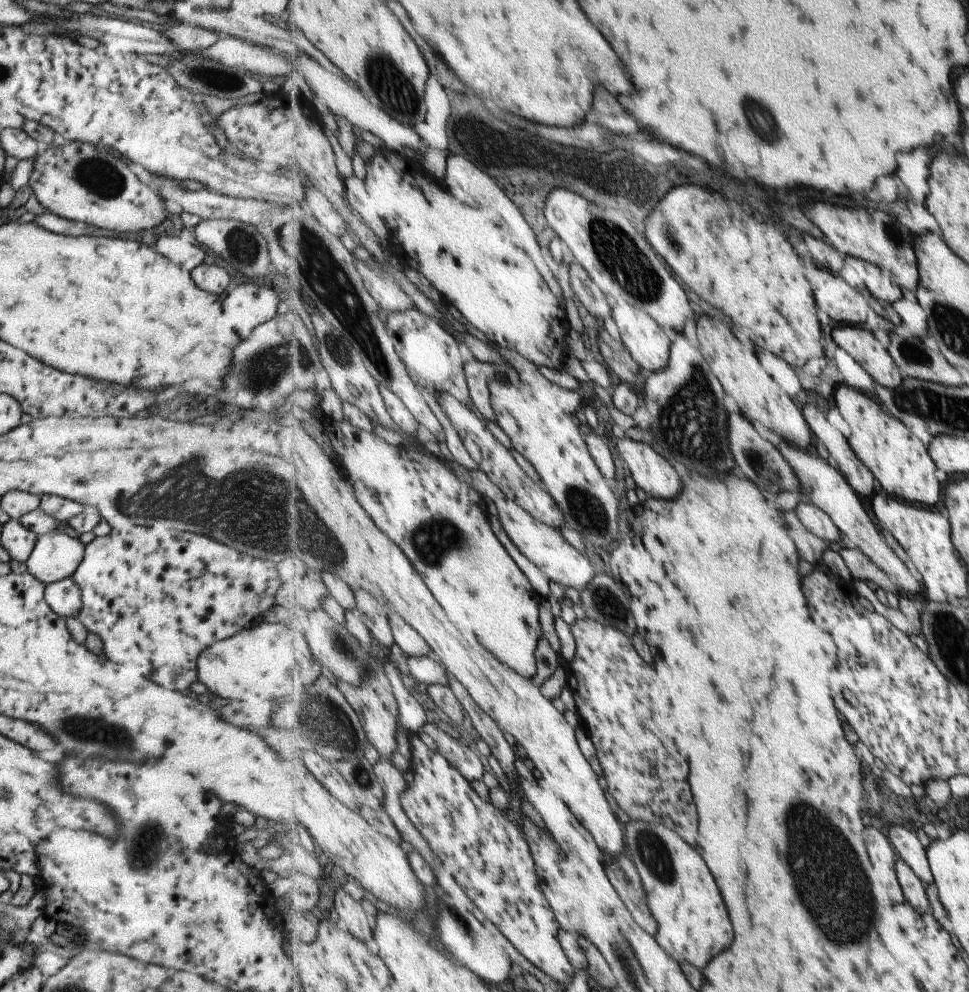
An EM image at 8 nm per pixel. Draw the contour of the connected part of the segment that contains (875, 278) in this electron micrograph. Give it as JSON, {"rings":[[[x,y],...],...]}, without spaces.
{"rings":[[[846,256],[845,259],[861,276],[868,290],[881,304],[889,303],[893,306],[903,298],[901,286],[897,284],[891,274],[885,272],[880,266],[857,257]]]}

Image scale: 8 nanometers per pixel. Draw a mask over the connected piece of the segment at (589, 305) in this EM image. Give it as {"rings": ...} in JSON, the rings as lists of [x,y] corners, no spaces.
{"rings":[[[573,262],[569,266],[569,276],[571,290],[591,315],[602,319],[612,316],[613,300],[592,276],[589,276],[589,272],[581,266],[581,263]]]}

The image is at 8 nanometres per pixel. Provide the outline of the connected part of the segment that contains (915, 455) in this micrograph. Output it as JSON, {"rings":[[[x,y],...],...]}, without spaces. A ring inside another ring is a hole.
{"rings":[[[842,384],[834,393],[837,408],[849,423],[848,441],[859,460],[873,472],[883,491],[914,505],[936,506],[941,498],[939,467],[927,445],[897,418],[889,416],[876,398]]]}

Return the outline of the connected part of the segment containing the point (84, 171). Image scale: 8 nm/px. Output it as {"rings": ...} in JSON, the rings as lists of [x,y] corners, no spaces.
{"rings":[[[69,144],[40,150],[35,156],[28,184],[45,210],[67,220],[127,234],[159,226],[170,208],[152,186],[142,184],[127,164],[92,144]]]}

